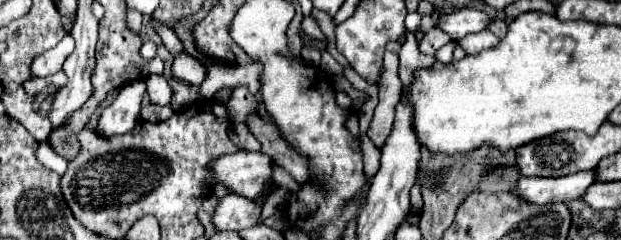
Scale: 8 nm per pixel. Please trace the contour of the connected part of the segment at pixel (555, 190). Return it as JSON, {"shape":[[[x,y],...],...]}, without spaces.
{"shape":[[[581,171],[577,175],[565,175],[565,179],[529,179],[521,177],[515,195],[529,199],[531,203],[553,203],[581,199],[585,191],[597,181],[597,171]]]}

